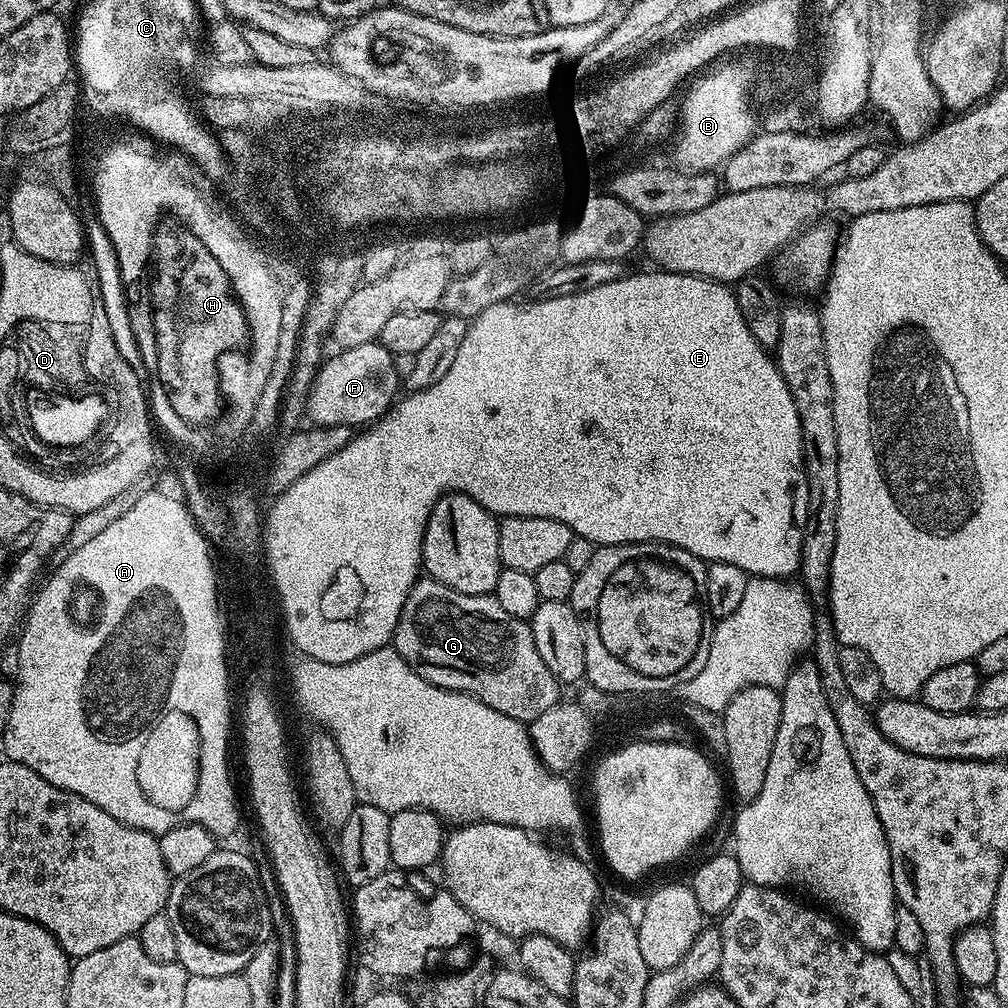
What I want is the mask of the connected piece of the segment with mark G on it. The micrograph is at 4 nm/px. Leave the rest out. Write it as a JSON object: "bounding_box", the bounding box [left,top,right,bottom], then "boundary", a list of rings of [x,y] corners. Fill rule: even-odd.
{"bounding_box":[394,578,562,722],"boundary":[[[431,578],[417,579],[416,585],[410,590],[410,594],[402,606],[402,614],[398,618],[398,626],[396,627],[394,637],[394,647],[398,654],[401,655],[401,658],[404,659],[417,674],[425,679],[426,682],[432,683],[435,687],[445,688],[450,692],[474,696],[480,703],[490,706],[494,710],[498,710],[498,714],[506,714],[510,718],[521,722],[536,720],[538,714],[550,710],[561,699],[560,691],[562,691],[562,685],[559,680],[554,678],[554,674],[550,674],[546,662],[542,662],[542,654],[538,654],[538,646],[534,646],[534,634],[532,633],[531,623],[506,614],[506,610],[502,610],[502,606],[498,606],[498,602],[491,595],[471,596],[470,594],[462,594],[453,588],[448,588],[442,582]]]}

